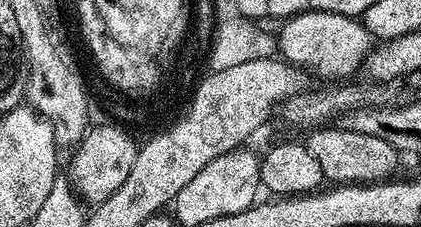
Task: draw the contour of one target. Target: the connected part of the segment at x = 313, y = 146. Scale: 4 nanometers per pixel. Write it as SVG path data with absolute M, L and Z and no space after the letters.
M330 124L325 128L314 128L304 138L308 152L320 164L323 179L334 184L369 184L389 179L390 174L398 166L399 151L395 150L388 140L380 140L380 136L368 136L364 132L344 130Z

